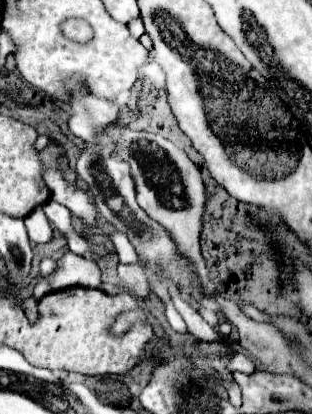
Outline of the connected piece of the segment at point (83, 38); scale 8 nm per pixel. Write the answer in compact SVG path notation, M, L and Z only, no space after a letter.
M69 19L61 25L61 29L63 34L73 41L79 43L91 41L91 25L87 25L87 21L83 19Z

